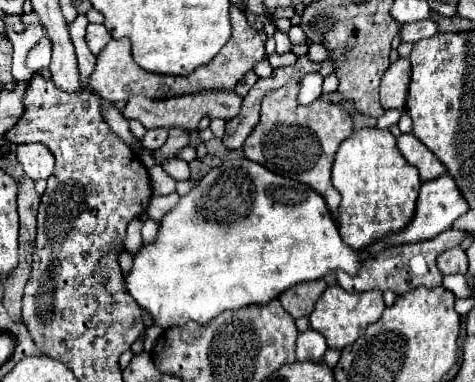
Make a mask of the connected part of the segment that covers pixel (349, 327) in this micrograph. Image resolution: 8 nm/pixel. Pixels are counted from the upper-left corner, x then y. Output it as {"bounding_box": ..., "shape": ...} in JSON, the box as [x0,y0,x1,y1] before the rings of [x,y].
{"bounding_box":[310,286,384,350],"shape":[[[328,286],[310,314],[310,326],[326,338],[328,348],[342,350],[344,346],[354,344],[354,340],[358,340],[358,336],[362,336],[362,332],[382,316],[382,310],[384,310],[384,300],[380,290],[350,294],[340,286]]]}

